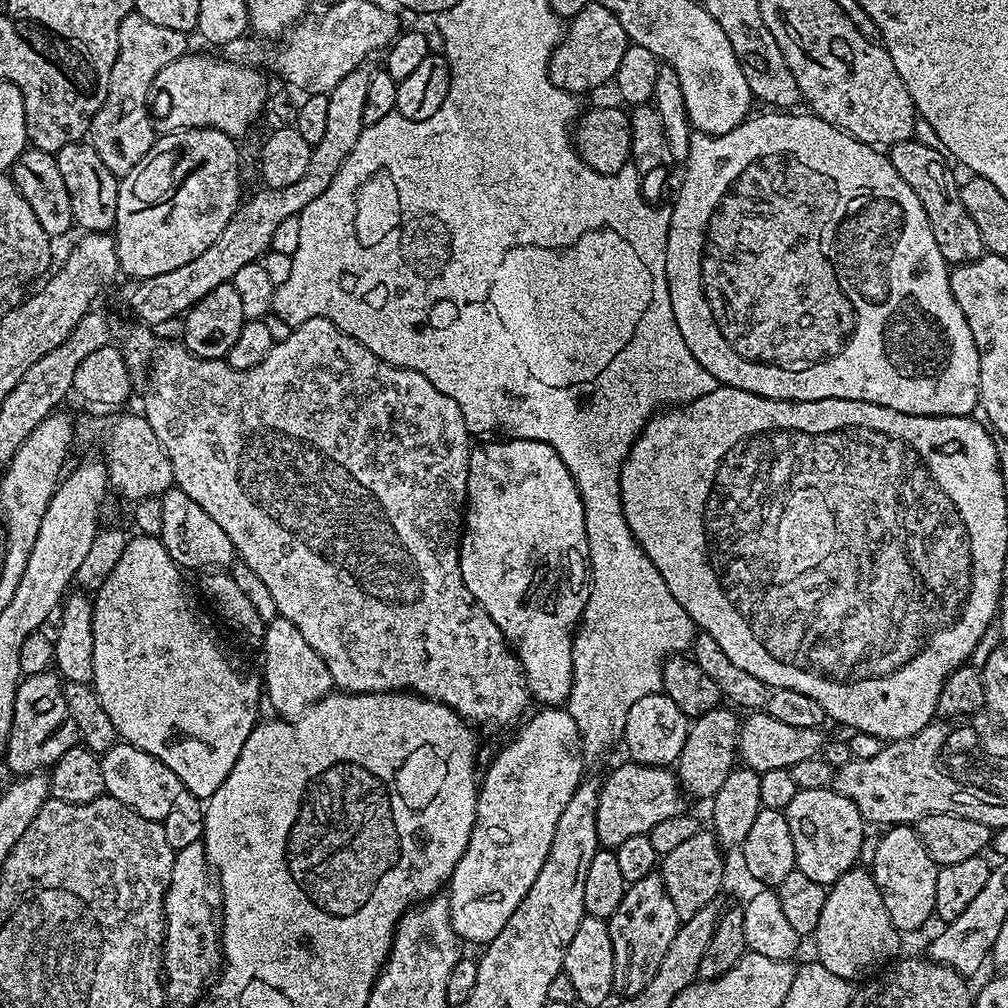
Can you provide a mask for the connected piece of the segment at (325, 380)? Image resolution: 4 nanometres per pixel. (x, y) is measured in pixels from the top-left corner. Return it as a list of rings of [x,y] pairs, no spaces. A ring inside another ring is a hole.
[[[310,318],[310,322],[295,325],[290,338],[286,338],[285,341],[280,343],[273,343],[270,354],[266,354],[266,358],[262,362],[258,362],[258,366],[246,370],[238,370],[234,366],[230,366],[227,359],[207,360],[206,358],[198,358],[180,342],[160,344],[159,338],[152,333],[155,331],[151,327],[136,327],[140,328],[129,330],[128,337],[125,338],[124,344],[122,343],[122,351],[125,360],[128,361],[128,367],[133,370],[139,370],[139,368],[146,367],[147,364],[152,364],[148,368],[148,392],[152,396],[145,398],[142,414],[150,422],[150,430],[154,430],[154,434],[158,434],[158,442],[162,442],[162,446],[170,458],[175,487],[181,488],[186,494],[190,494],[190,498],[194,498],[194,502],[198,502],[198,506],[202,506],[202,510],[206,510],[206,514],[210,514],[210,518],[214,518],[214,522],[218,522],[218,526],[222,526],[222,530],[226,530],[235,555],[252,572],[258,574],[262,578],[262,582],[269,587],[270,598],[274,598],[277,613],[286,617],[290,622],[294,622],[294,626],[298,626],[298,630],[302,630],[302,638],[306,638],[306,642],[310,642],[310,646],[314,646],[314,650],[318,650],[320,657],[327,662],[333,685],[344,694],[411,690],[415,695],[440,701],[441,704],[452,708],[459,716],[464,717],[465,720],[476,726],[479,726],[479,724],[508,724],[511,720],[516,719],[519,721],[525,715],[524,707],[530,704],[530,693],[528,683],[524,677],[524,668],[520,665],[520,659],[518,659],[516,653],[506,643],[502,630],[498,630],[498,626],[494,626],[494,618],[490,618],[490,614],[486,614],[484,607],[474,598],[474,594],[470,594],[470,590],[466,590],[466,586],[462,582],[460,537],[462,535],[462,525],[466,520],[468,453],[470,451],[468,439],[470,439],[470,433],[464,421],[462,410],[458,410],[458,402],[454,402],[454,398],[444,396],[434,386],[430,386],[430,382],[426,382],[426,378],[422,378],[422,374],[418,374],[409,368],[399,368],[385,360],[379,360],[374,354],[370,354],[370,350],[366,350],[366,346],[362,346],[362,342],[350,338],[345,332],[338,330],[338,326],[334,326],[334,322],[330,322],[326,318]]]

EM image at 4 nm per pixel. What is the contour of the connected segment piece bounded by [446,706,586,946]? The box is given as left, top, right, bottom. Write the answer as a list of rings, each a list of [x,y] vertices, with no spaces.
[[[567,707],[539,710],[537,716],[529,715],[523,721],[524,729],[493,758],[484,781],[479,781],[474,830],[446,885],[452,925],[467,943],[487,946],[502,934],[502,926],[510,922],[510,914],[518,910],[526,890],[534,886],[534,878],[550,854],[558,818],[585,775],[586,765],[578,751],[578,726],[574,726]]]

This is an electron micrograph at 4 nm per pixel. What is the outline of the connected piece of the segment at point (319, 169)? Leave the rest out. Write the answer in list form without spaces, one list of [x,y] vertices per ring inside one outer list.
[[[363,66],[348,74],[344,80],[334,86],[332,92],[327,94],[326,130],[322,134],[322,142],[318,142],[312,149],[310,170],[306,170],[306,174],[302,174],[302,182],[294,182],[294,186],[282,186],[281,188],[261,187],[261,192],[254,193],[249,200],[247,197],[236,209],[234,218],[230,218],[230,222],[226,226],[226,230],[222,230],[218,242],[214,242],[214,246],[210,246],[202,254],[198,254],[198,258],[194,258],[194,262],[186,262],[186,266],[178,266],[178,270],[170,270],[167,274],[154,274],[154,278],[142,278],[128,282],[124,288],[124,300],[128,303],[129,310],[140,319],[137,321],[148,326],[157,326],[156,324],[164,324],[167,320],[174,319],[175,316],[183,317],[198,301],[206,298],[206,294],[210,294],[210,290],[218,290],[218,286],[231,282],[234,274],[238,274],[238,270],[242,270],[242,266],[257,263],[271,249],[274,234],[277,233],[278,226],[282,222],[286,222],[286,218],[299,216],[303,208],[310,206],[310,202],[314,202],[314,198],[318,198],[320,194],[326,194],[326,190],[334,182],[346,160],[350,158],[354,146],[358,146],[358,138],[362,138],[362,130],[366,126],[364,123],[366,86],[370,86],[370,72],[367,67]]]

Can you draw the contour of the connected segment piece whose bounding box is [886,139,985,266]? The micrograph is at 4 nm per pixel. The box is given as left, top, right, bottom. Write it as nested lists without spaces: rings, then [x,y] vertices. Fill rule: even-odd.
[[[916,139],[891,145],[886,155],[894,170],[898,170],[902,182],[906,182],[910,190],[918,194],[918,202],[922,202],[922,210],[926,210],[930,230],[934,230],[934,242],[938,242],[938,250],[942,250],[942,258],[947,264],[966,264],[985,255],[982,234],[978,234],[974,218],[970,218],[970,214],[966,214],[966,206],[962,206],[960,184],[952,173],[953,165],[942,154],[922,145]]]

